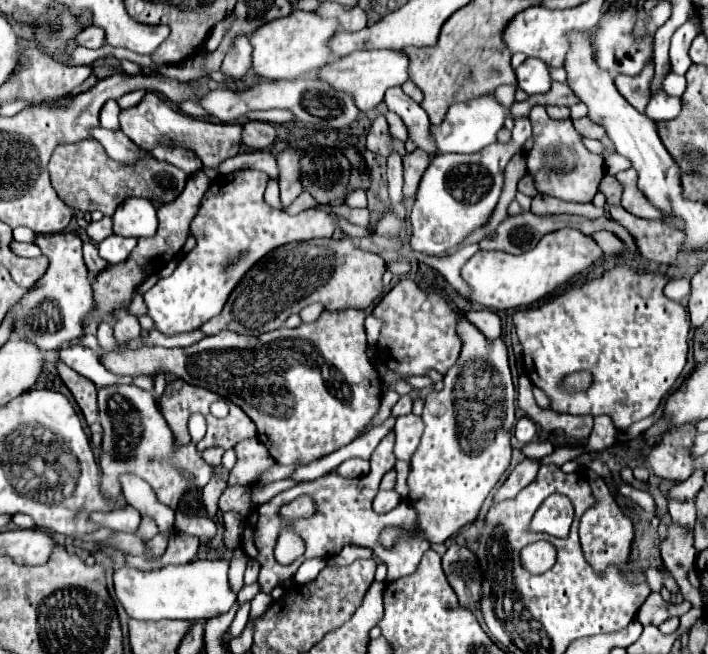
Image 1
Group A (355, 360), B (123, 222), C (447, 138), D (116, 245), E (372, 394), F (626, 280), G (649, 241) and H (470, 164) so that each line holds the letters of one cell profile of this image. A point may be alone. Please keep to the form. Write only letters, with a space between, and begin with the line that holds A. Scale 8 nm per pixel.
A E
B
C
D
F
G
H

